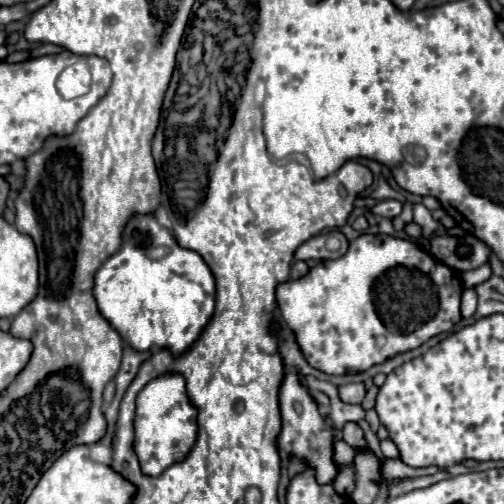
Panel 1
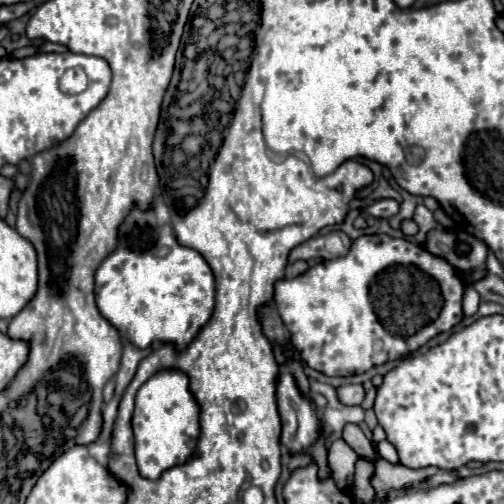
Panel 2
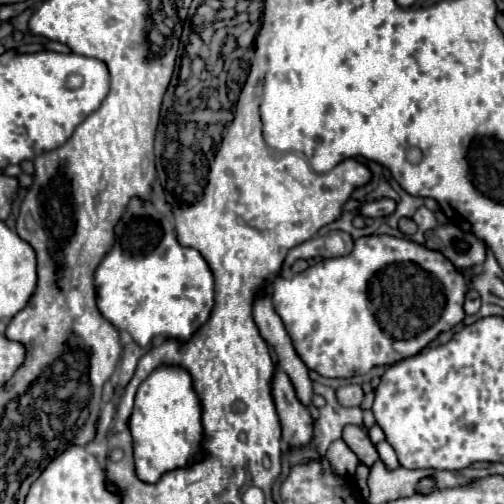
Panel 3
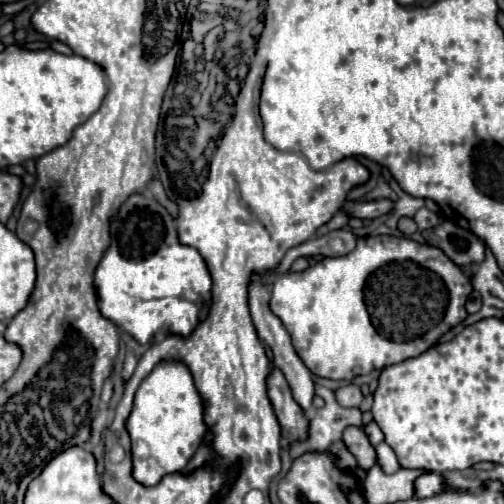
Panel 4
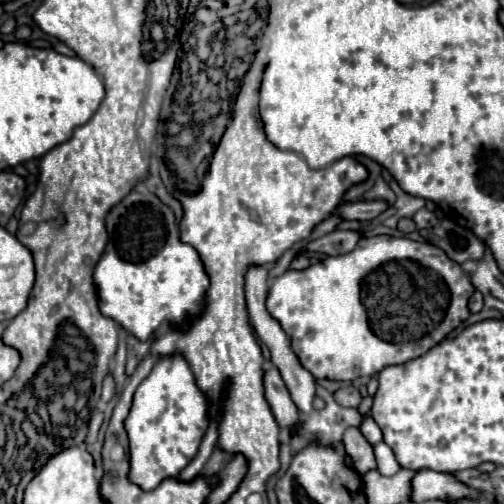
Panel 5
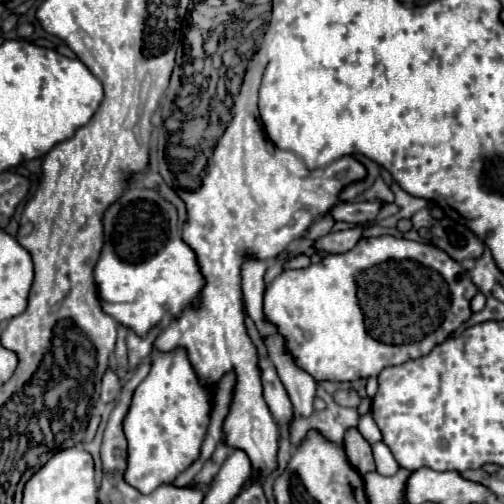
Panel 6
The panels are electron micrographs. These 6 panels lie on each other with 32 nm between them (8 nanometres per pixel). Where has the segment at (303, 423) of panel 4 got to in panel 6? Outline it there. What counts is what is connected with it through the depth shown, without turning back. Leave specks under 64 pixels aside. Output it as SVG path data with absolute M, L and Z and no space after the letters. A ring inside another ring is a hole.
M260 364L262 372L262 388L264 388L264 400L276 418L280 426L288 426L292 420L292 404L288 400L288 394L284 392L284 386L280 384L280 378L276 376L276 368L270 364Z

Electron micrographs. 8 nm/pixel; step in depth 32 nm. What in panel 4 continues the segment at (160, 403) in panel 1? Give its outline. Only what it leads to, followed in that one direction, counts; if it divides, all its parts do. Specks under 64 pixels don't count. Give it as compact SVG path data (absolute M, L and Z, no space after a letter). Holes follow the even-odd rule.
M182 360L158 362L150 376L138 386L126 430L132 440L132 476L136 482L150 488L156 486L164 474L184 470L202 444L208 426L204 422L204 400Z

